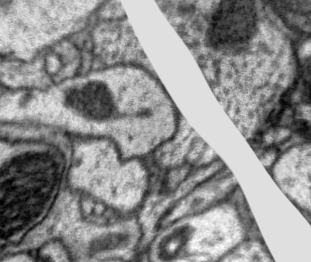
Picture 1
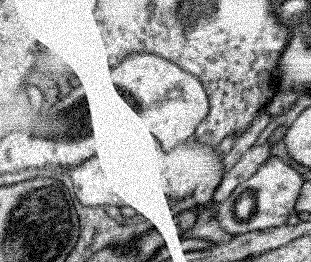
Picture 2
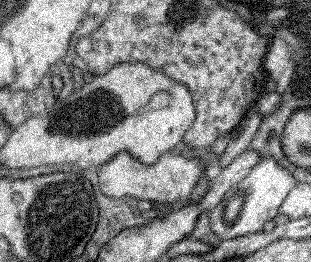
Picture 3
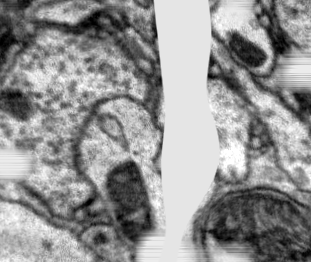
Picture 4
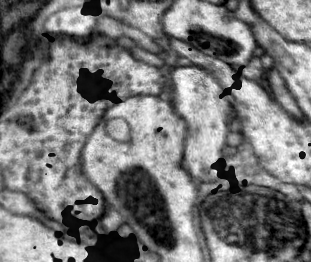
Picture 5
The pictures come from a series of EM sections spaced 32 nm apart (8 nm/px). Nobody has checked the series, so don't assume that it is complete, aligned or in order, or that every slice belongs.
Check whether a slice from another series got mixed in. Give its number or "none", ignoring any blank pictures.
none

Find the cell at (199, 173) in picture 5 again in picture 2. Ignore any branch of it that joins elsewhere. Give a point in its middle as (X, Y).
(97, 184)

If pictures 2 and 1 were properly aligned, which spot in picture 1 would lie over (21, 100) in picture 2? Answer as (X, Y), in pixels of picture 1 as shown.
(39, 62)

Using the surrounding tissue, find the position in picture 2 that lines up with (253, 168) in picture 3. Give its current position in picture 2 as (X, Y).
(261, 163)

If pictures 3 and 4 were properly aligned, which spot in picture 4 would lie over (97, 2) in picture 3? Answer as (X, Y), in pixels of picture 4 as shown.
(11, 193)

